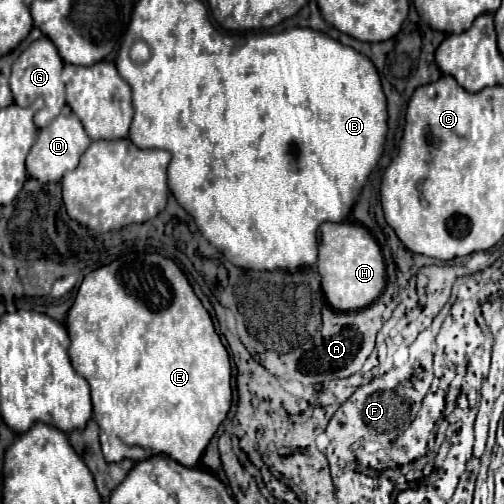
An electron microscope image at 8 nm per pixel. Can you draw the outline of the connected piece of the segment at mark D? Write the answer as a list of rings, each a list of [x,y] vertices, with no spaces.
[[[64,106],[60,116],[46,128],[40,130],[38,140],[34,142],[30,156],[26,158],[26,170],[28,176],[34,176],[36,180],[42,180],[44,184],[48,182],[60,182],[64,172],[74,170],[78,166],[80,156],[84,154],[84,150],[90,146],[90,136],[86,134],[82,122],[78,120],[78,116],[72,112],[70,106]]]

